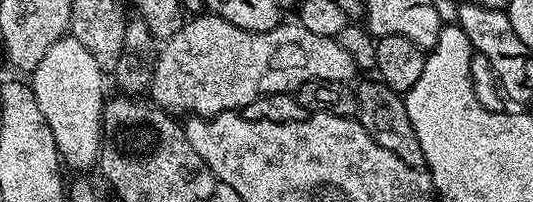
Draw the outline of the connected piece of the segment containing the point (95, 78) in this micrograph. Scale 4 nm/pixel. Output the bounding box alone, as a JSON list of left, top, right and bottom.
[32,36,108,172]

